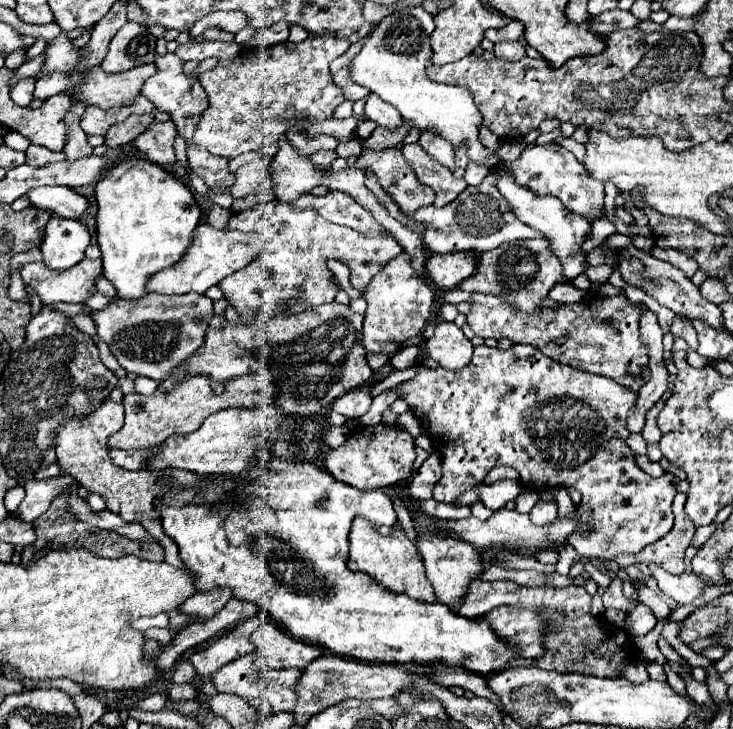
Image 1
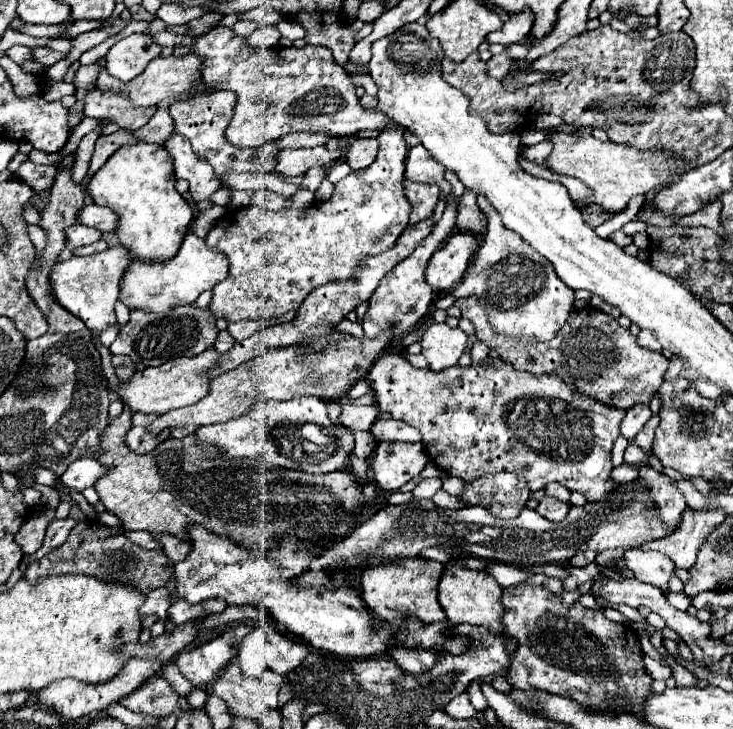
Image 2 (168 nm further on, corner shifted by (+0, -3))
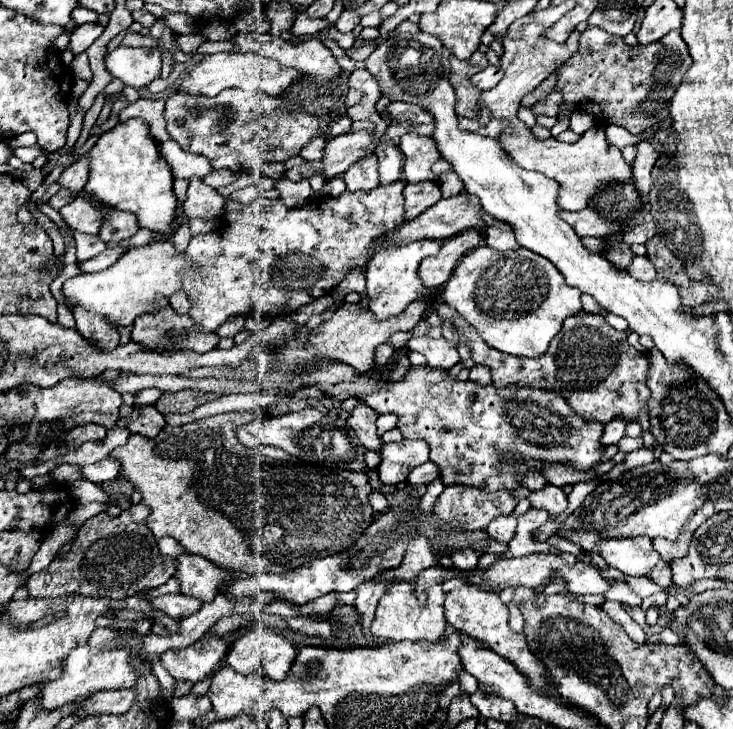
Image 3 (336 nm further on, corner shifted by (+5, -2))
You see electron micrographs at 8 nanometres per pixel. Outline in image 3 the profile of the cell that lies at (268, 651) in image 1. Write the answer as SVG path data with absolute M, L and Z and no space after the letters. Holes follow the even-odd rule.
M256 626L234 642L226 662L240 674L250 674L254 664L262 664L268 678L284 680L294 658L296 648L284 636L270 628Z

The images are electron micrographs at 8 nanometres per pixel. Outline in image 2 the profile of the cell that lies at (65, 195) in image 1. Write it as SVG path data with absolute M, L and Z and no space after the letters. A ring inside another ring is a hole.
M85 205L79 213L77 213L77 223L87 225L87 227L95 227L99 231L115 231L115 223L117 223L117 215L101 205Z

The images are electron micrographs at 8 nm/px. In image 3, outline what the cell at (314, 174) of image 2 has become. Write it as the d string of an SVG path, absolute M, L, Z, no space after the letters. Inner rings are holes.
M282 178L280 182L276 182L276 190L280 192L280 200L288 206L300 206L308 198L312 198L312 194L314 194L308 180L290 182L290 180Z

